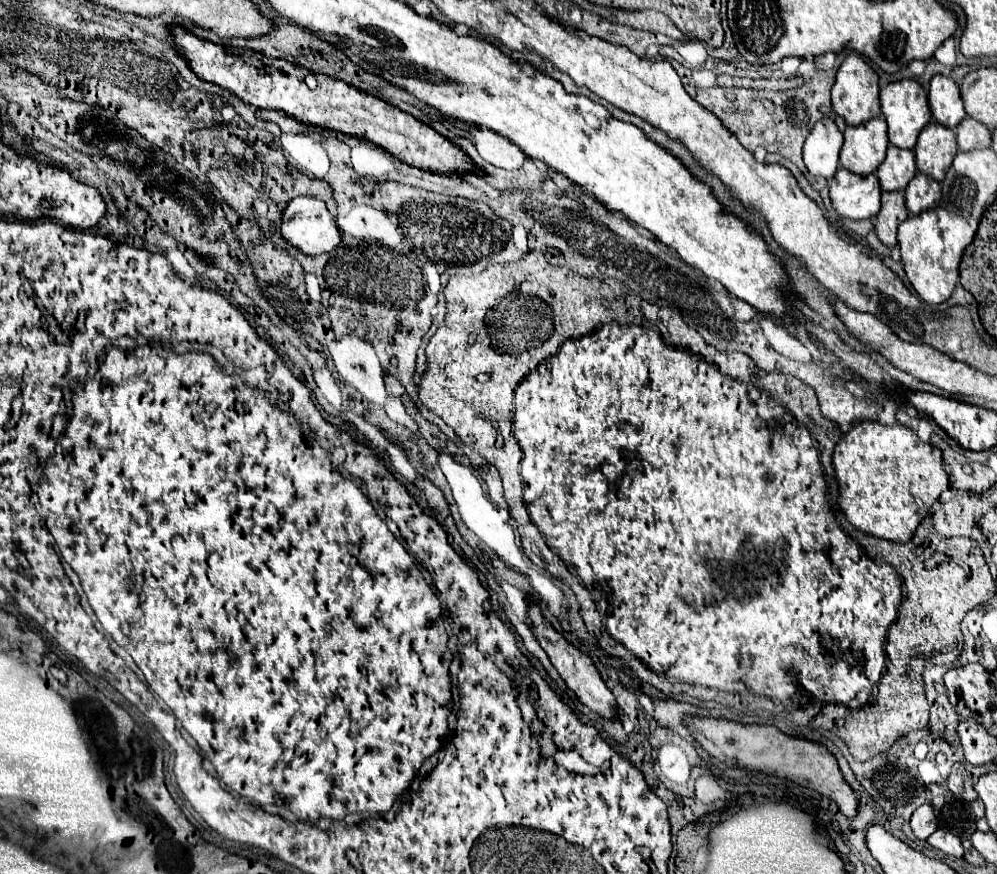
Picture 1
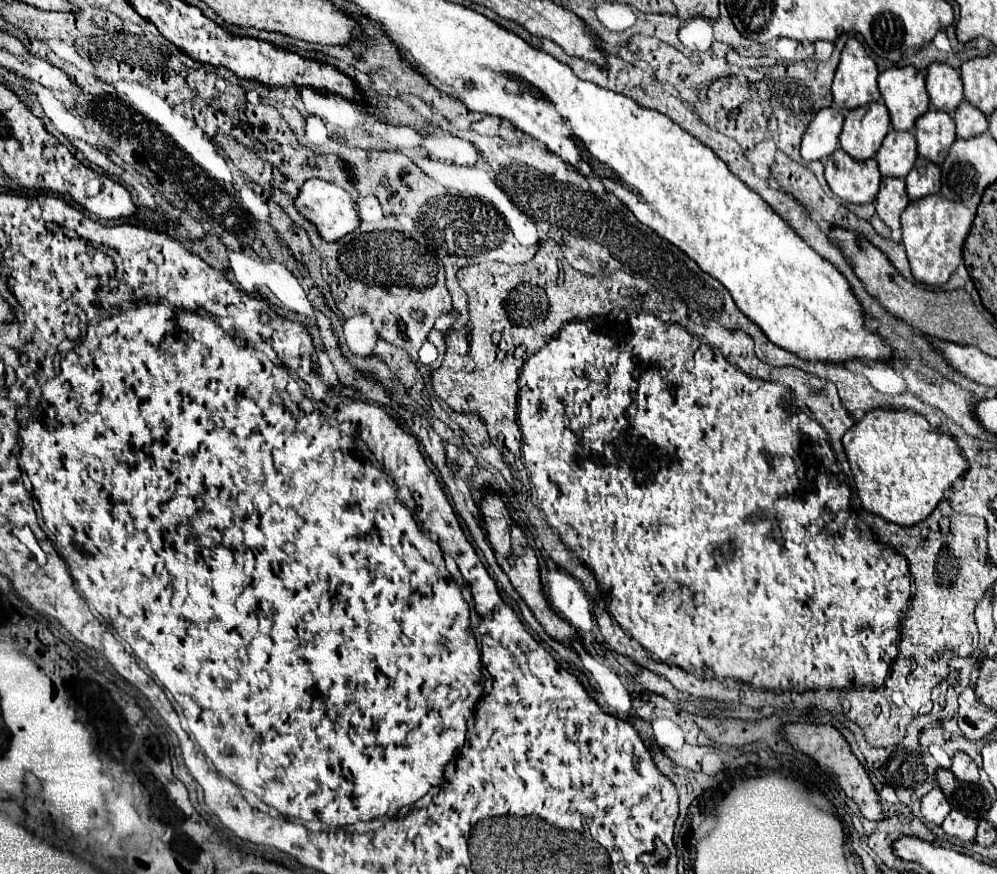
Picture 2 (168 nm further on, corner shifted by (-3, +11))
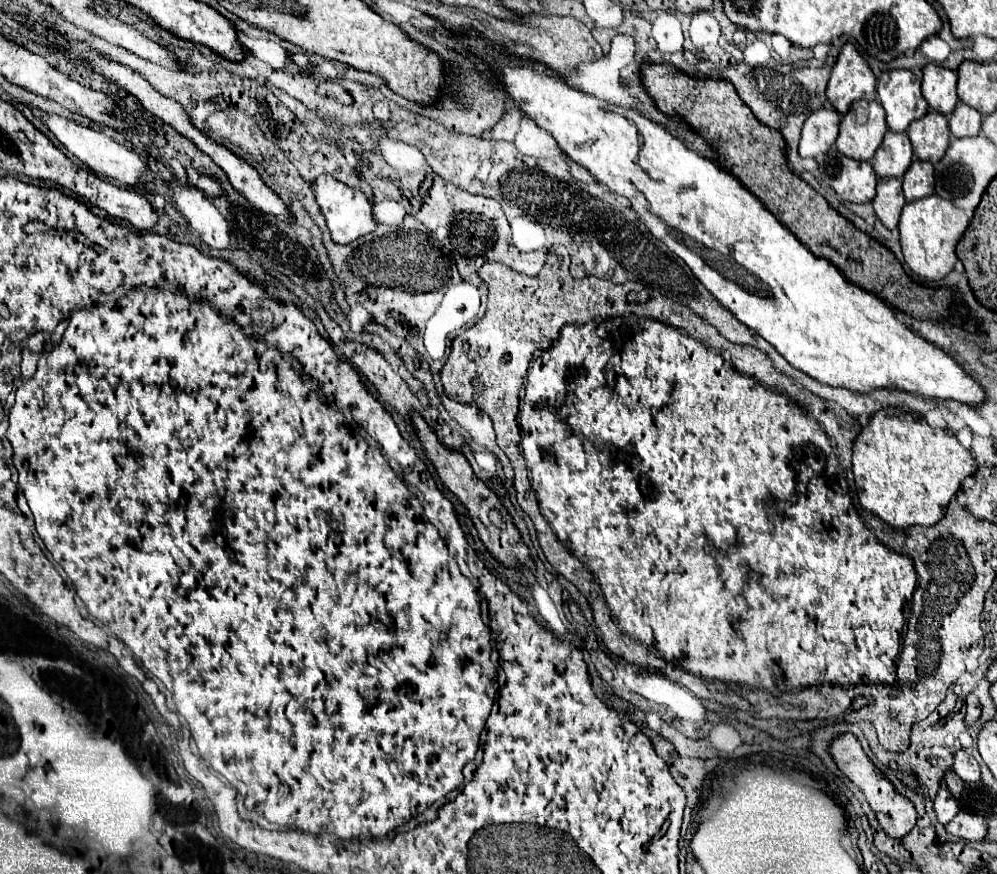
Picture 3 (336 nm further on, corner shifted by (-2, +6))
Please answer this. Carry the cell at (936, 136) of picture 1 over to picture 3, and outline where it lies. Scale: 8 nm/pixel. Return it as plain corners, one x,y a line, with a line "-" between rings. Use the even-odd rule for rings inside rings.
929,110
923,118
909,124
909,138
919,160
937,164
943,158
943,152
947,152
947,144
951,140
947,118
935,110

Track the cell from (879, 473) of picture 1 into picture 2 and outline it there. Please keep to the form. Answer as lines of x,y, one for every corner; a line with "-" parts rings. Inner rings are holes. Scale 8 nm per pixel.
908,409
868,411
844,435
842,443
854,469
862,507
904,527
924,521
944,499
944,489
970,467
954,437
932,427
924,415

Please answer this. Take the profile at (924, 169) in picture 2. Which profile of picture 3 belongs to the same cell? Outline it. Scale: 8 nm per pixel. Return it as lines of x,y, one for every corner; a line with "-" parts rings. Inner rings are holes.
913,160
911,168
903,176
903,194
905,194
907,202
931,196
933,194
933,186
935,186
933,164
921,162
921,160

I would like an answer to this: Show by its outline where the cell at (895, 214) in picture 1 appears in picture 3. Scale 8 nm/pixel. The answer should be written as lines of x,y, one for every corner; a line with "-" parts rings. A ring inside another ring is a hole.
879,178
873,208
875,208
877,218
883,222
887,230
897,228
903,206
905,206
905,196
901,190
901,180
899,178

